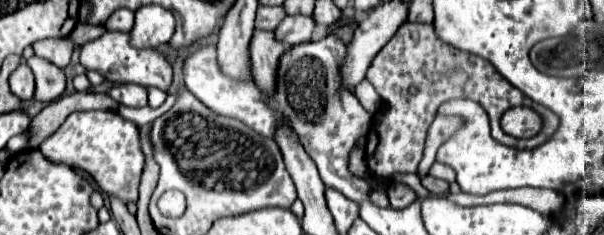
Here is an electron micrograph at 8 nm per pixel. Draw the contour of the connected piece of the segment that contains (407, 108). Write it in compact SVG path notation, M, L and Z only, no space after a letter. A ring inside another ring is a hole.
M406 22L390 38L390 42L378 52L368 68L366 78L376 86L384 106L374 116L372 130L368 132L366 160L372 176L380 180L392 180L396 174L416 174L424 154L426 132L436 116L440 104L455 98L466 98L478 102L490 116L492 138L504 146L518 150L532 150L544 144L558 128L558 116L548 108L526 98L526 106L542 116L542 130L530 140L518 140L502 132L500 118L508 108L522 106L524 94L514 88L500 72L484 58L456 50L454 46L440 40L432 24Z

